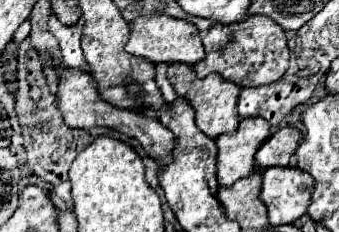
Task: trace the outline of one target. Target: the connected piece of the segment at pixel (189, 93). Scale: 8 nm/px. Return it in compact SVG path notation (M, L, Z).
M171 64L169 70L167 70L167 78L173 84L177 96L185 98L193 106L197 128L205 136L215 140L221 134L235 134L237 132L237 126L239 126L237 100L239 100L239 92L241 92L241 88L237 84L227 82L221 76L207 76L207 78L199 80L195 76L193 68L187 68L185 64Z

